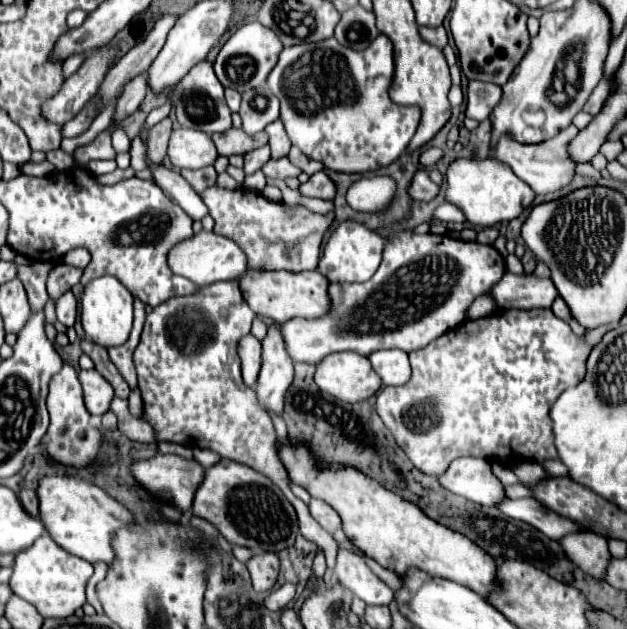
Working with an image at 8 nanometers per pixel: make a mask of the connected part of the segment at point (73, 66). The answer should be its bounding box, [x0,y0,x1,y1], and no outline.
[63,54,83,78]

